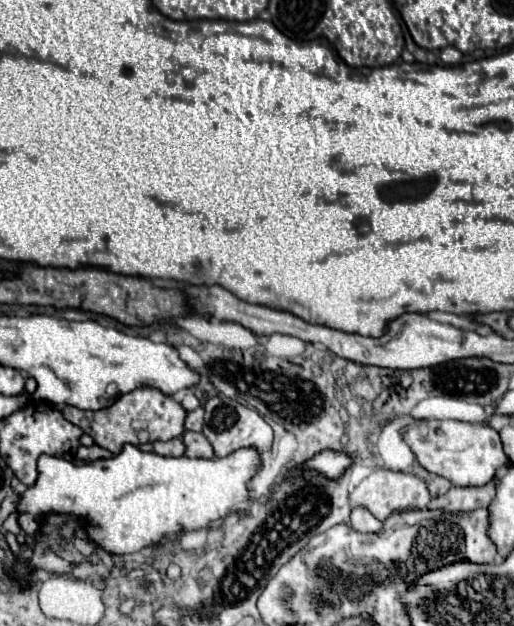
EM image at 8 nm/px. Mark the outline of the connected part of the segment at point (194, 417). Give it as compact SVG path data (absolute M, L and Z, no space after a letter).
M198 407L198 409L188 413L186 431L202 431L202 425L204 425L204 409Z

